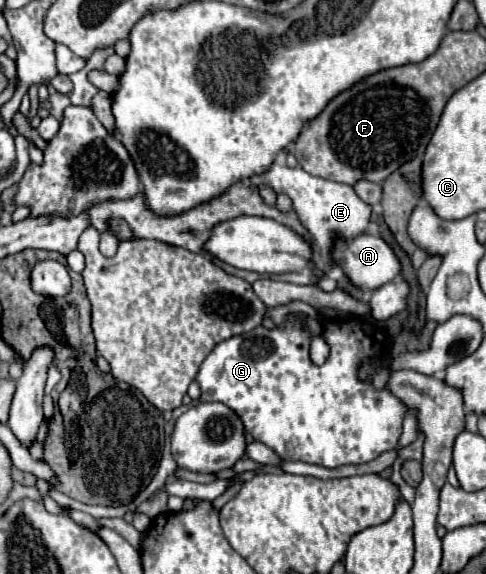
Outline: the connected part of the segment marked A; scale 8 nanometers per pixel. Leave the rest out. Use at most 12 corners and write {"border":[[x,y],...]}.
{"border":[[381,238],[337,240],[335,264],[361,290],[401,274],[401,262]]}

